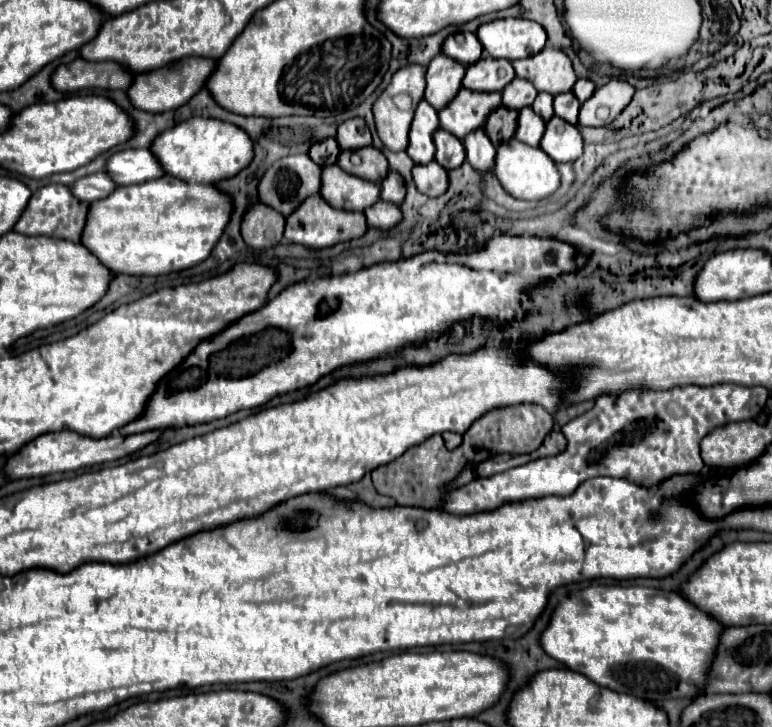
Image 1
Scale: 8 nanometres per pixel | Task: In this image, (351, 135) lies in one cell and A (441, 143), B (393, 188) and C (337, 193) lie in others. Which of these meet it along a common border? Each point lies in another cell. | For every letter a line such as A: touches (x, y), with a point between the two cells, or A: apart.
A: apart
B: apart
C: apart

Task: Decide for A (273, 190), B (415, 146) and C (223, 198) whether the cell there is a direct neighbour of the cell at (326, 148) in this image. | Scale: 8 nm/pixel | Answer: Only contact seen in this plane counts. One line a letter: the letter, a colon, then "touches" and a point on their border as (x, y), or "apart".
A: touches (312, 160)
B: apart
C: apart

